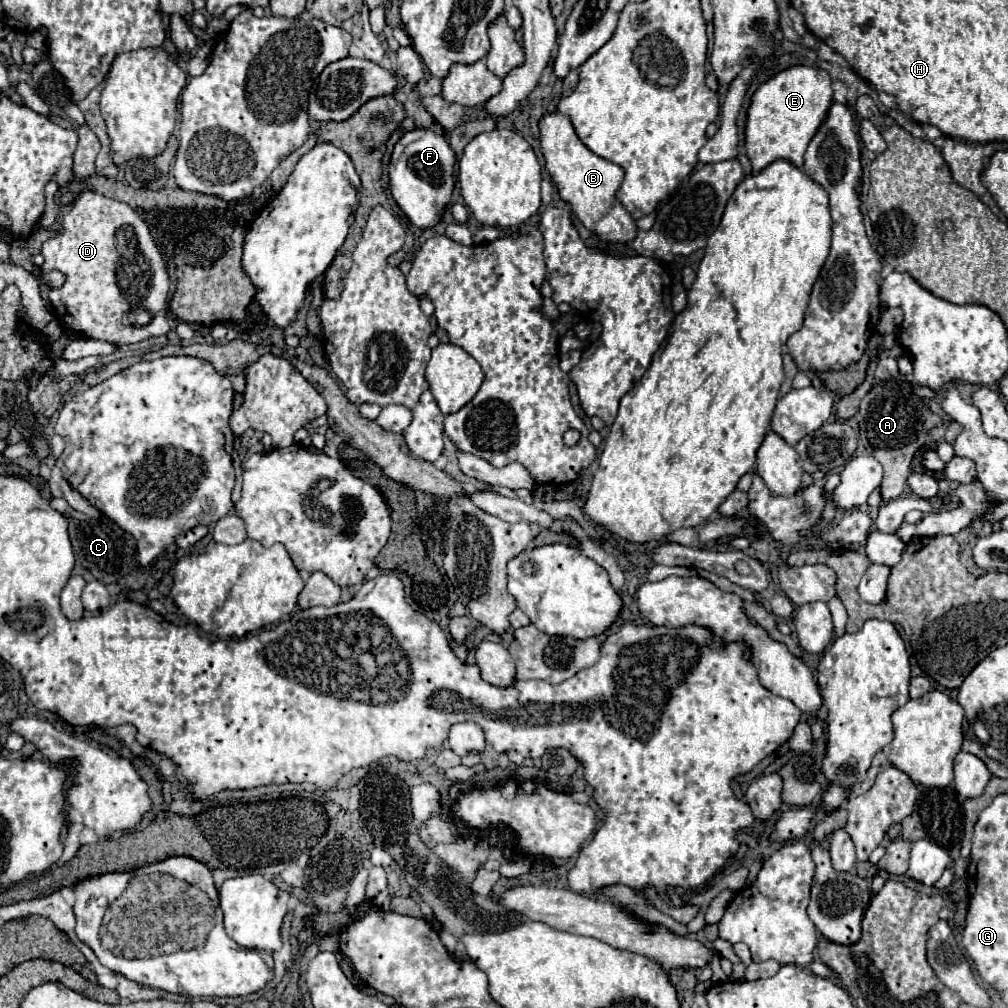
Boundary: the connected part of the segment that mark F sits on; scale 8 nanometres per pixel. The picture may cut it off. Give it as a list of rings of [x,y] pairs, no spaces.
[[[415,128],[405,132],[393,148],[389,160],[389,188],[395,202],[417,228],[431,228],[441,220],[443,208],[451,198],[455,180],[455,152],[445,134],[435,128]]]

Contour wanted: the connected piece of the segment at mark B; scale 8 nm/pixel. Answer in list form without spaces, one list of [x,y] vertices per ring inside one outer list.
[[[561,112],[545,114],[539,122],[541,132],[541,152],[545,156],[545,168],[555,182],[561,200],[571,204],[575,216],[583,222],[583,226],[595,234],[599,234],[605,242],[627,244],[635,238],[635,222],[629,212],[615,198],[617,188],[623,182],[623,168],[593,154],[575,134],[575,128],[567,116]]]

